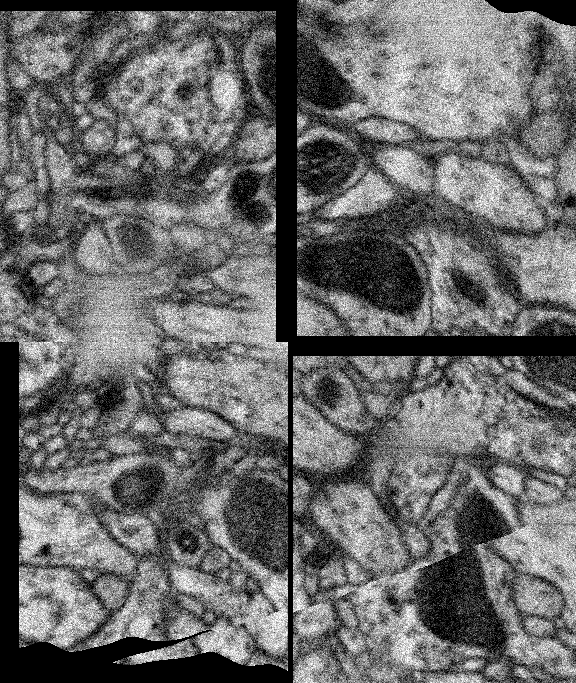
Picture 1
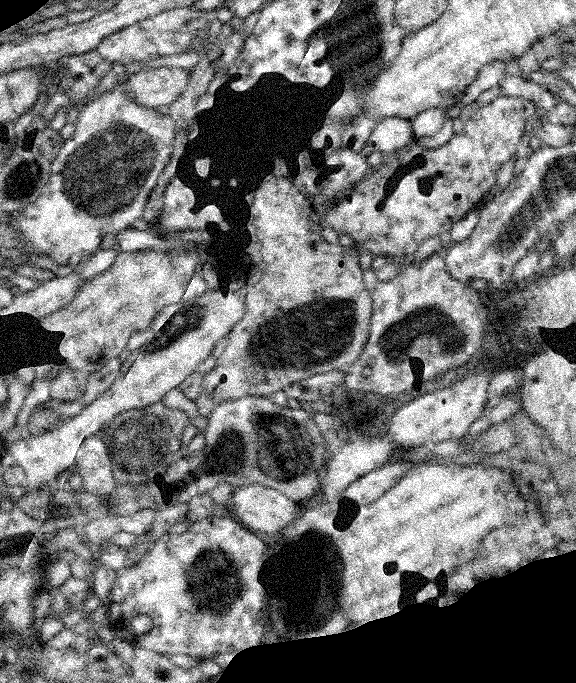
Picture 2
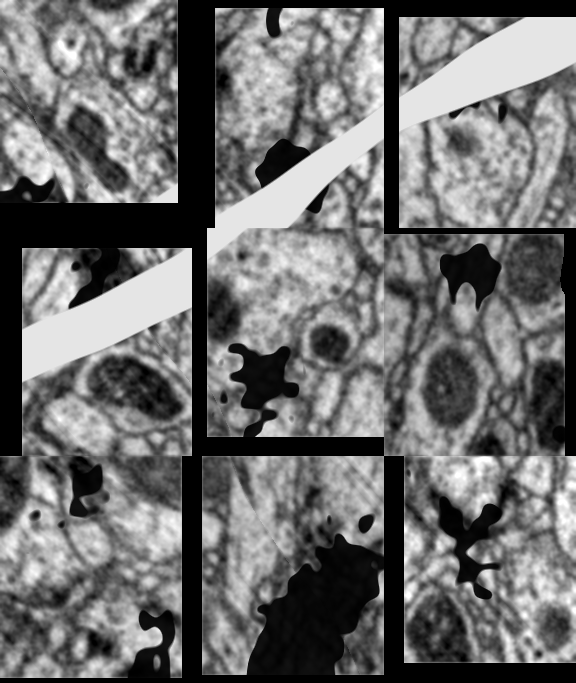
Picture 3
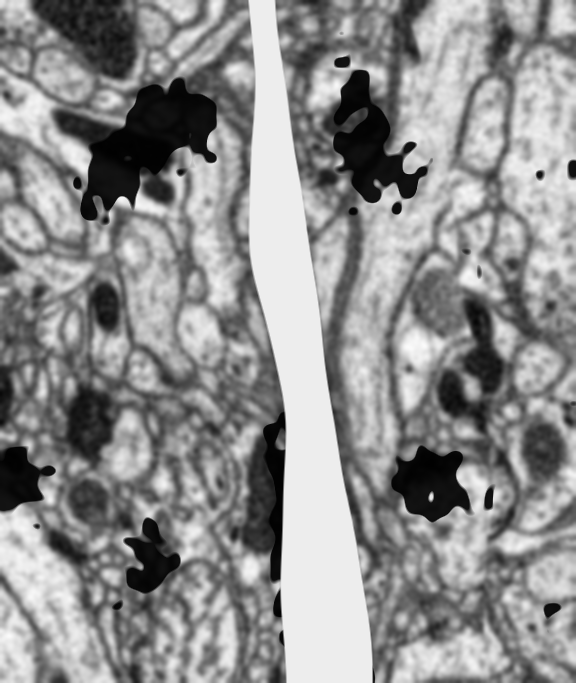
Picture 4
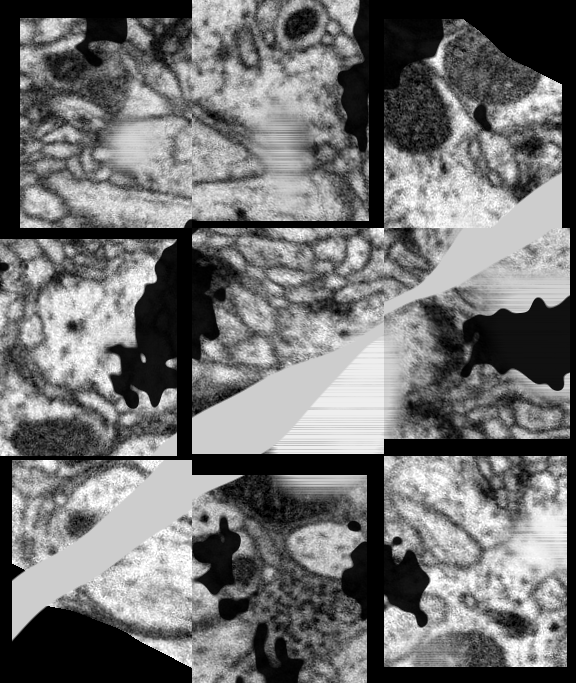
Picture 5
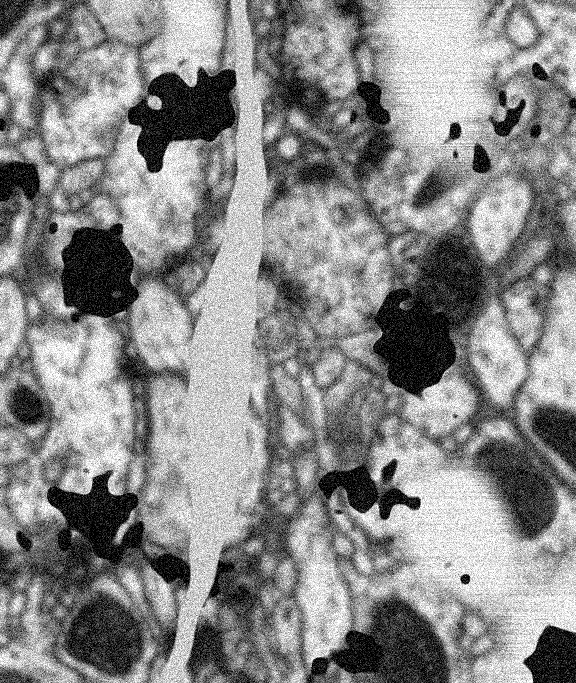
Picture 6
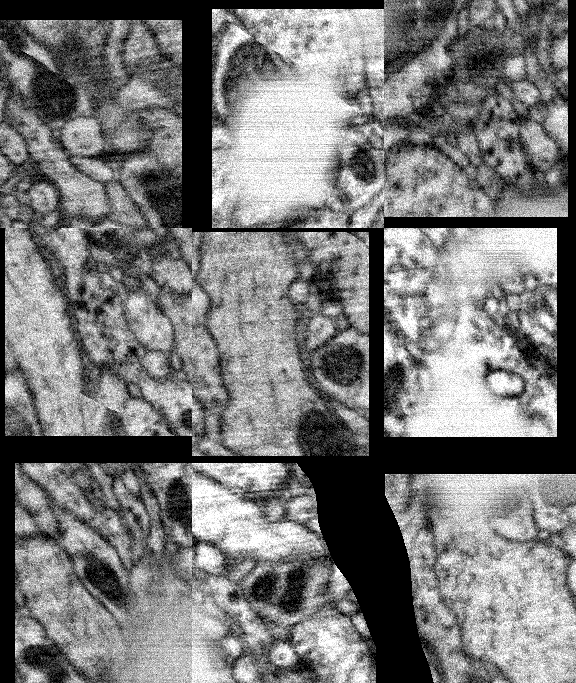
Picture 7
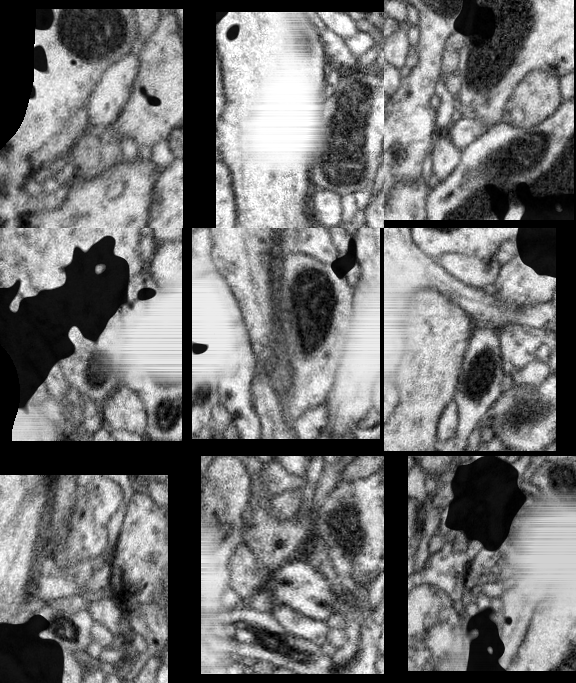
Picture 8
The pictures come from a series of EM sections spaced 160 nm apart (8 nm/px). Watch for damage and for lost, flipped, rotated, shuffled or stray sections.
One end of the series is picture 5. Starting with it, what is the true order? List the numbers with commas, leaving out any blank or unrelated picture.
5, 6, 3, 2, 1, 8, 4, 7

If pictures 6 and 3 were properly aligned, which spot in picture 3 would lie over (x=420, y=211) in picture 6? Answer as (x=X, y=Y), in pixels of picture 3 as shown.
(x=117, y=191)

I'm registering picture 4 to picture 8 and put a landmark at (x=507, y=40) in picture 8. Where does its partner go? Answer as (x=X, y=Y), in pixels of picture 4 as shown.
(x=90, y=24)

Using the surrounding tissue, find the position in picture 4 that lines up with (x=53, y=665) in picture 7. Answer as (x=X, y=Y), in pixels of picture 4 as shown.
(x=175, y=199)

